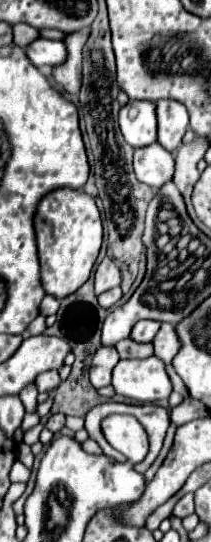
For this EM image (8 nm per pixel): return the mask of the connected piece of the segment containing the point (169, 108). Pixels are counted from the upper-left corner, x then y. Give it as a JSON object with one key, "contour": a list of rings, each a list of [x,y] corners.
{"contour":[[[173,99],[157,101],[157,121],[159,121],[159,143],[167,151],[175,151],[189,127],[189,115],[185,105]]]}

